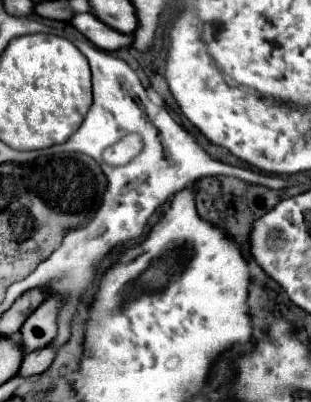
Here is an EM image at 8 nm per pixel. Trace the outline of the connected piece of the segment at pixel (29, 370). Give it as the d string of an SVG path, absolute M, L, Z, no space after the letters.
M47 345L43 349L37 349L37 351L31 351L25 355L23 359L23 367L19 371L19 375L37 375L37 373L43 373L45 369L49 369L49 365L53 363L55 359L55 353L57 349L53 345Z

